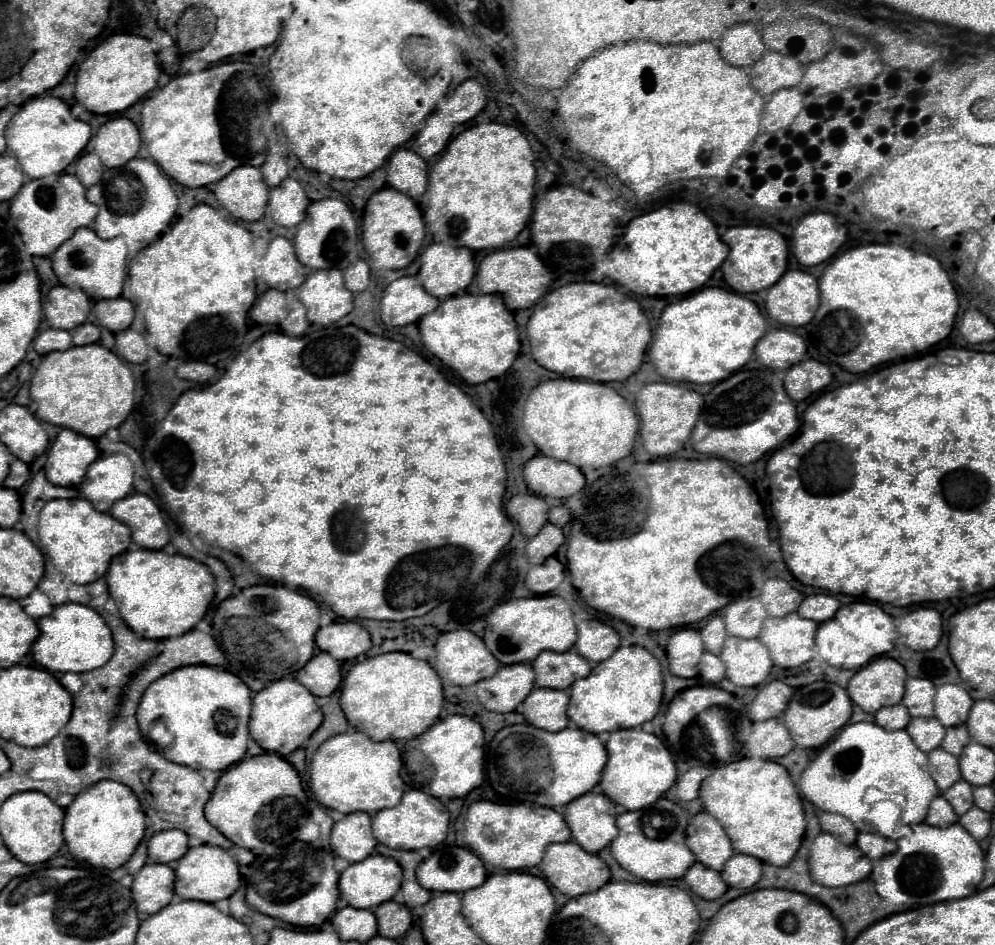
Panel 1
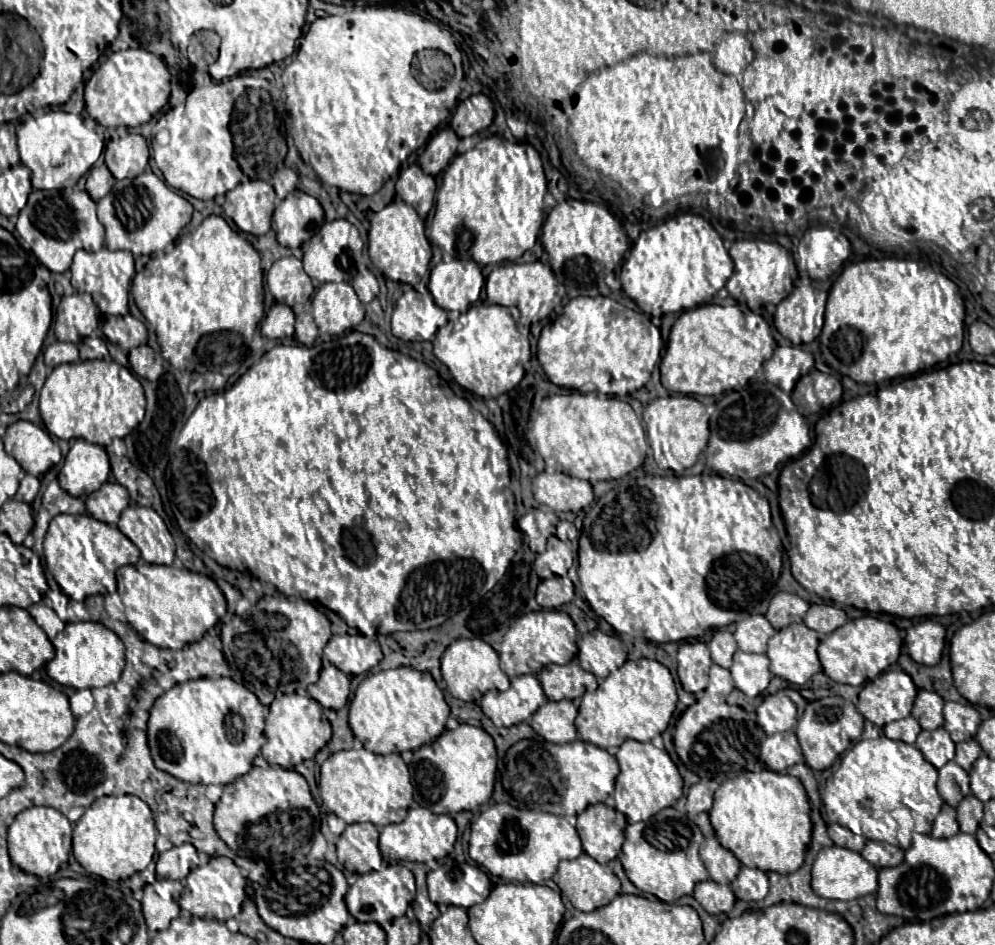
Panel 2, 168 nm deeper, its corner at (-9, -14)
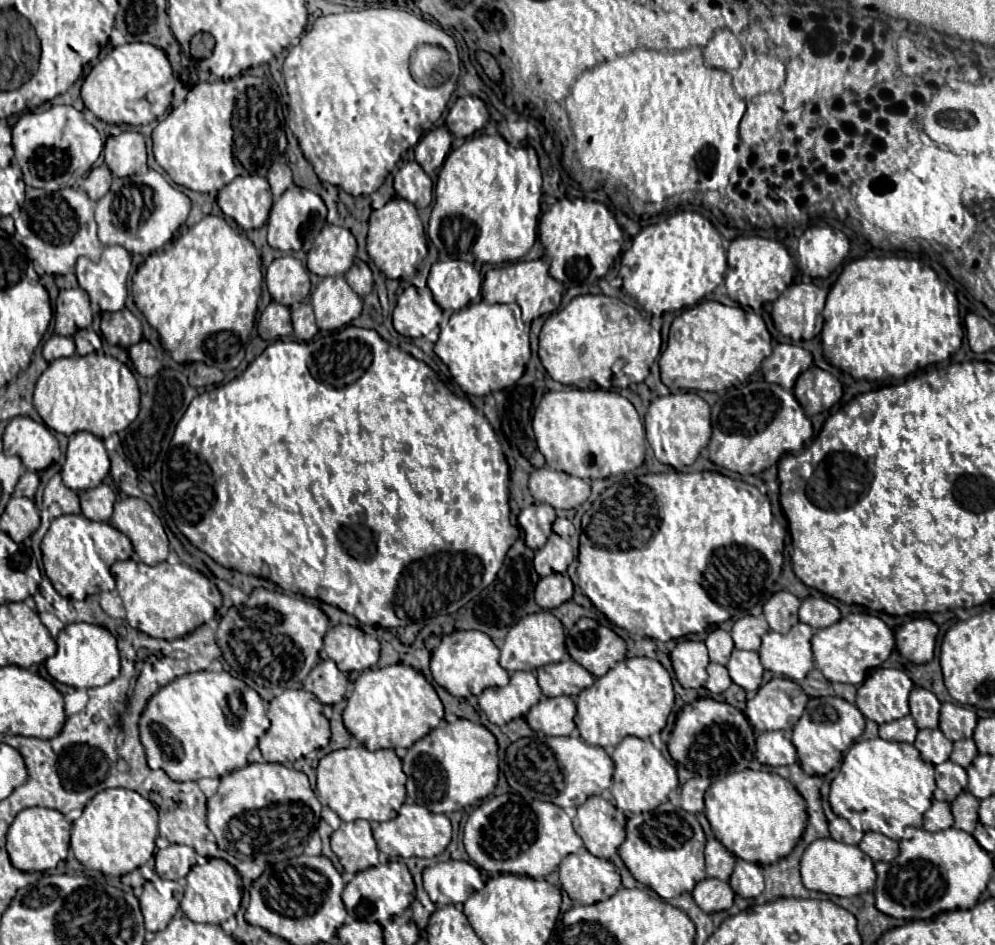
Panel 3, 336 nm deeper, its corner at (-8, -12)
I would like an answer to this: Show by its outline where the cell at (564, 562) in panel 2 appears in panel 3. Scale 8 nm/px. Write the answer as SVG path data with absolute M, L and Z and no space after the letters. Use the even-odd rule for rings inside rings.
M552 532L546 546L535 554L533 564L536 562L548 564L555 572L565 573L574 560L575 554L571 545L559 535Z

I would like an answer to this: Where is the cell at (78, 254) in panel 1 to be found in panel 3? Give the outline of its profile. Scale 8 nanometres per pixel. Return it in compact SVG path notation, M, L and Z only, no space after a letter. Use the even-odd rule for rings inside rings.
M106 246L98 262L92 262L88 258L78 258L78 262L76 262L78 284L80 284L80 288L84 288L88 292L90 302L100 306L100 310L118 312L118 310L124 308L124 302L126 302L126 296L128 296L126 280L128 280L130 266L132 266L130 254L122 246Z

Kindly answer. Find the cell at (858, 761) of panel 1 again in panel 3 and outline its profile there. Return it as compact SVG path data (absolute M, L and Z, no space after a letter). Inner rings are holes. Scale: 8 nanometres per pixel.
M882 738L874 740L862 740L856 742L844 756L842 770L834 778L830 786L830 806L834 814L850 821L856 832L882 832L898 842L898 853L900 840L910 838L908 828L922 828L923 815L930 804L932 804L932 794L936 790L934 784L934 766L924 762L918 754L918 750L912 744L902 744L902 742L886 742Z

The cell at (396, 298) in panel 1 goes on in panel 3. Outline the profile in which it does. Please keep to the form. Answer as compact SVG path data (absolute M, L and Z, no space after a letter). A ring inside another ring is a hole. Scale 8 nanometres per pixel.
M414 286L406 288L400 294L392 318L394 318L396 332L402 336L410 336L410 338L426 336L428 328L432 328L432 324L434 324L432 318L428 320L428 318L420 316L420 294Z

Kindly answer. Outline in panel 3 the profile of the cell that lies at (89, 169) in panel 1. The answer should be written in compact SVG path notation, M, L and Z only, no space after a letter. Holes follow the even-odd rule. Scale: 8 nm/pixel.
M98 166L92 168L90 174L86 176L84 190L88 192L90 200L100 200L110 190L110 184L112 184L112 172L106 166Z

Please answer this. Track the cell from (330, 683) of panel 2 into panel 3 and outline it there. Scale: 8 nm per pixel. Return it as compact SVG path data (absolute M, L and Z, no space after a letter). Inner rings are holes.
M324 658L312 668L304 680L304 690L312 692L322 704L336 704L346 696L348 678L336 668L330 658Z

